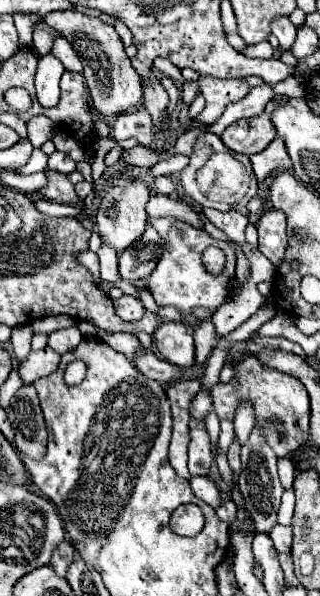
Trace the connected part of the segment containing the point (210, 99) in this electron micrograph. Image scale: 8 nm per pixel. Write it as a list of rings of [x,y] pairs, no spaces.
[[[199,79],[199,83],[203,85],[205,109],[195,117],[197,123],[215,123],[229,103],[239,101],[249,93],[249,87],[237,79]]]

